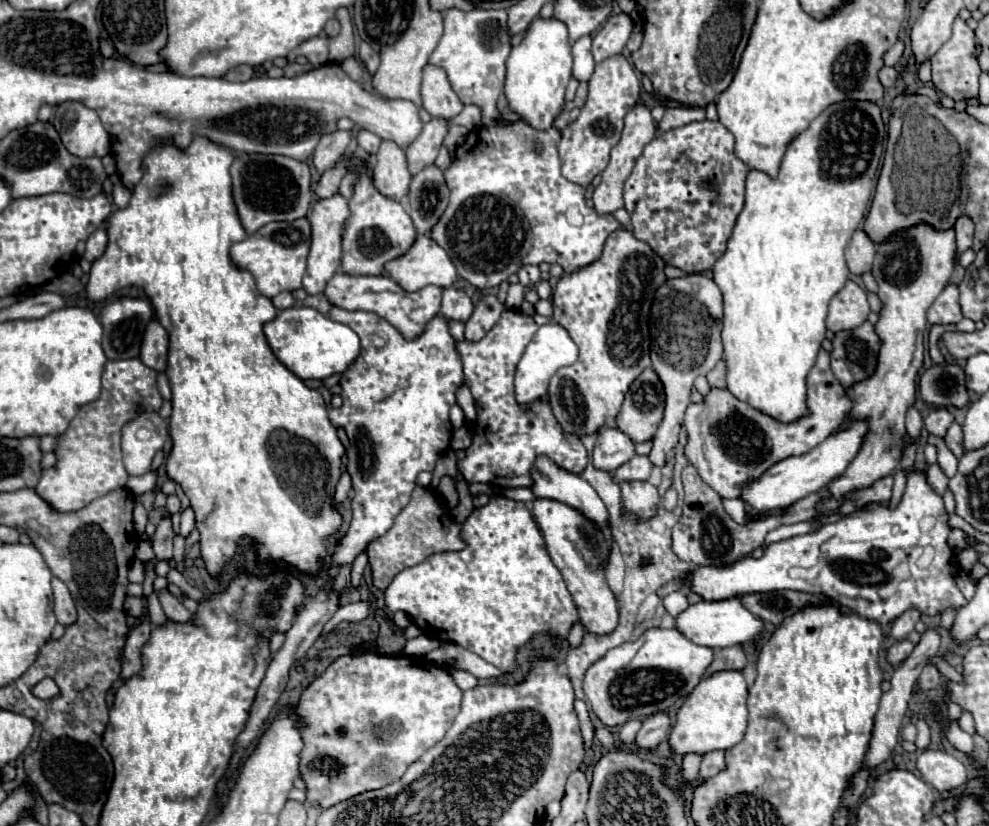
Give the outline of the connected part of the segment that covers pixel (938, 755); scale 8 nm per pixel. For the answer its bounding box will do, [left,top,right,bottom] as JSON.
[916,750,968,792]

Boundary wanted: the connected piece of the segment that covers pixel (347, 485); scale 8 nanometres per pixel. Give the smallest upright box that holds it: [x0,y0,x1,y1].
[334,471,352,505]

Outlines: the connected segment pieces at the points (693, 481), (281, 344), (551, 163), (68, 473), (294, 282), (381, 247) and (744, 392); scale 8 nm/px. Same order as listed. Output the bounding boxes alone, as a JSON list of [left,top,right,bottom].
[[672,466,828,566],[264,308,360,380],[430,122,622,288],[36,358,162,512],[230,218,310,298],[316,154,416,276],[714,100,886,422]]

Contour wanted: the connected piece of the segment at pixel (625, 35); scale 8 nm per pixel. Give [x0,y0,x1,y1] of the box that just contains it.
[592,12,634,62]

